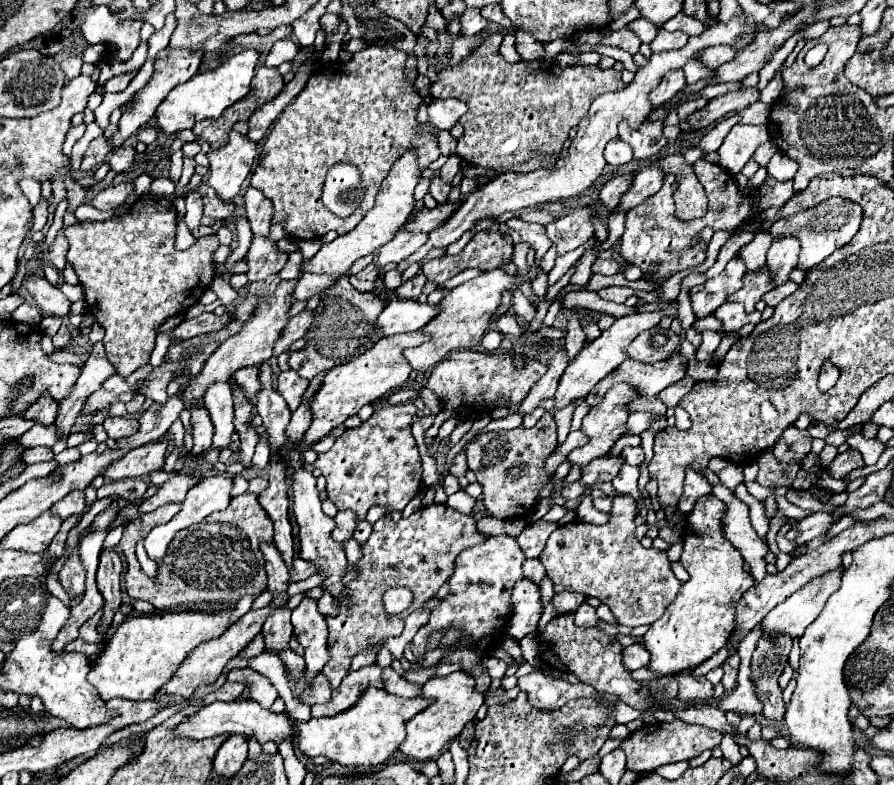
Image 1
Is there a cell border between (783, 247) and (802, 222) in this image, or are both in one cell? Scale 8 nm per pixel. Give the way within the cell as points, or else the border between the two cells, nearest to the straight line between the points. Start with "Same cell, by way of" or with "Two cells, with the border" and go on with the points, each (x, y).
Two cells, with the border (773, 239), (784, 238), (784, 236), (793, 236), (794, 238), (797, 238), (797, 241), (800, 241), (800, 253), (797, 255), (797, 266)

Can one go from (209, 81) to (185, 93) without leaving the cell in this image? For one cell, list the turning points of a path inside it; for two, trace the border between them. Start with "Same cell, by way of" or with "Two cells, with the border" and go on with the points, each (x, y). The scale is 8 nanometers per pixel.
Same cell, by way of (197, 86)

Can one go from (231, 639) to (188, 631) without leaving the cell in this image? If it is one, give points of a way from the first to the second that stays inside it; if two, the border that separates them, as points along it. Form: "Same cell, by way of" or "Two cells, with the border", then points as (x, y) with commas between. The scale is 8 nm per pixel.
Two cells, with the border (168, 682), (194, 648), (197, 648), (204, 642), (219, 638), (231, 626), (232, 622)

